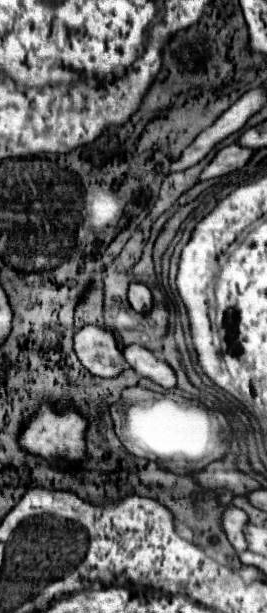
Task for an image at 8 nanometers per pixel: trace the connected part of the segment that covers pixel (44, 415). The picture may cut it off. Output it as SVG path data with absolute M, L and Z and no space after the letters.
M40 408L40 412L26 422L24 432L20 434L18 442L24 450L32 454L40 454L44 458L70 458L70 460L80 460L86 456L86 442L84 442L84 430L86 430L86 420L78 416L72 408L60 410L60 408Z

